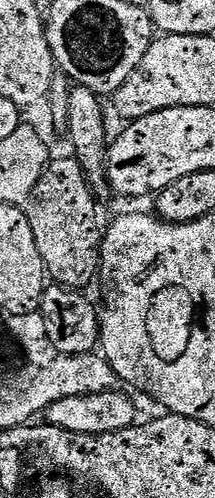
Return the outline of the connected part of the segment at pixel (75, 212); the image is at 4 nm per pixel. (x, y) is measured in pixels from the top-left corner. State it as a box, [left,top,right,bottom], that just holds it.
[23,157,103,289]

